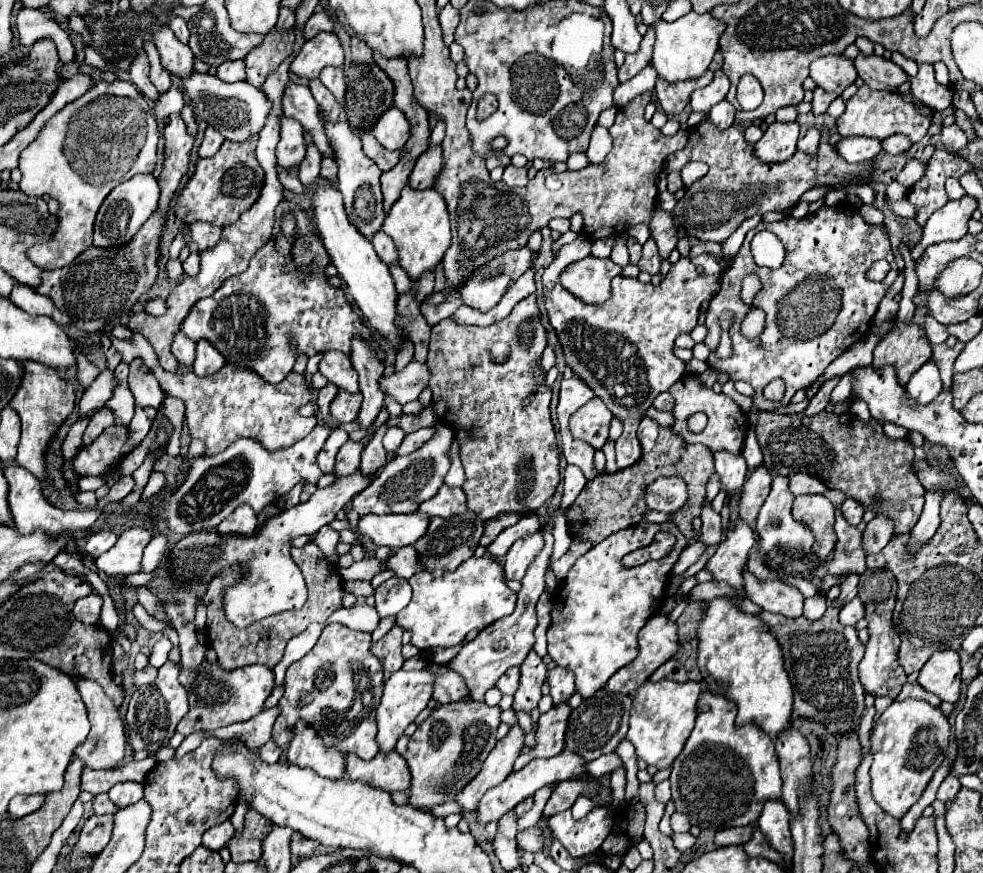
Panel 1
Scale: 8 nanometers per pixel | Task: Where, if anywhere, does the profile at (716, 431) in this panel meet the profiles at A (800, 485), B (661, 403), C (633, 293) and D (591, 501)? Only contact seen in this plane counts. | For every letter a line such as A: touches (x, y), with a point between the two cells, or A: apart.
A: apart
B: touches (673, 399)
C: touches (676, 381)
D: touches (691, 442)

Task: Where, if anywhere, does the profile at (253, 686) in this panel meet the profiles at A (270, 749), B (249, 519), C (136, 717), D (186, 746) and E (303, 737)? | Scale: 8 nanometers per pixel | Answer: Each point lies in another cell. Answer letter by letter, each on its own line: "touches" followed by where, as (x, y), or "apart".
A: apart
B: apart
C: touches (187, 697)
D: touches (194, 732)
E: apart

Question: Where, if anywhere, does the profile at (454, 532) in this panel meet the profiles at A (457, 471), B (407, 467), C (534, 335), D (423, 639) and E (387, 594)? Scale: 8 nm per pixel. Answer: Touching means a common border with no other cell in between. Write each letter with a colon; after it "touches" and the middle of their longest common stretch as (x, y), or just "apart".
A: apart
B: apart
C: touches (476, 513)
D: touches (449, 570)
E: apart

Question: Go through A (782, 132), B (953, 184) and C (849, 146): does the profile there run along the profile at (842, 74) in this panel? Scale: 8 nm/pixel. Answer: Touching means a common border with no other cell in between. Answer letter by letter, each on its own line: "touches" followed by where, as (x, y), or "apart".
A: apart
B: apart
C: apart

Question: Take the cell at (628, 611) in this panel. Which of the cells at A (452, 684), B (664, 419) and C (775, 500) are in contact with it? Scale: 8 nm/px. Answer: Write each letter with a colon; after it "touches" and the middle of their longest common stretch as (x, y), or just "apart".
A: apart
B: apart
C: apart

